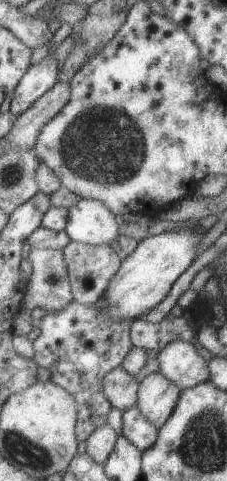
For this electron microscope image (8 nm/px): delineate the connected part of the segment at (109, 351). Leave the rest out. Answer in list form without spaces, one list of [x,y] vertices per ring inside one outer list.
[[[105,298],[92,306],[73,300],[63,310],[49,312],[38,322],[41,334],[32,342],[39,367],[47,368],[52,373],[52,382],[77,400],[77,435],[81,442],[87,441],[101,426],[108,425],[107,416],[114,407],[105,393],[105,378],[109,372],[122,366],[127,354],[135,348],[131,326],[138,319],[111,320],[103,312],[105,306]]]

